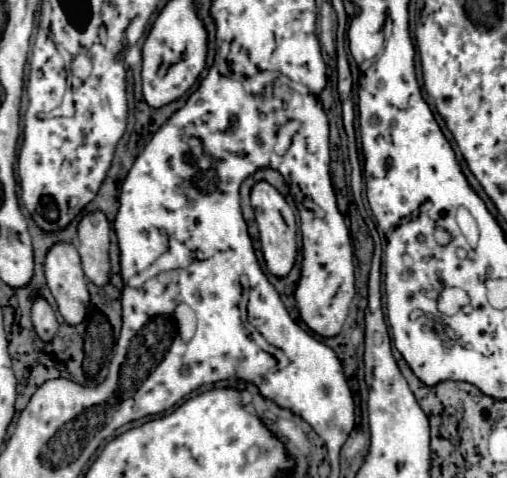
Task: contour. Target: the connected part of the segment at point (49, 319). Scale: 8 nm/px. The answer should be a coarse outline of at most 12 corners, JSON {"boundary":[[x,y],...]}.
{"boundary":[[37,295],[31,319],[37,335],[51,341],[57,319],[45,297]]}

